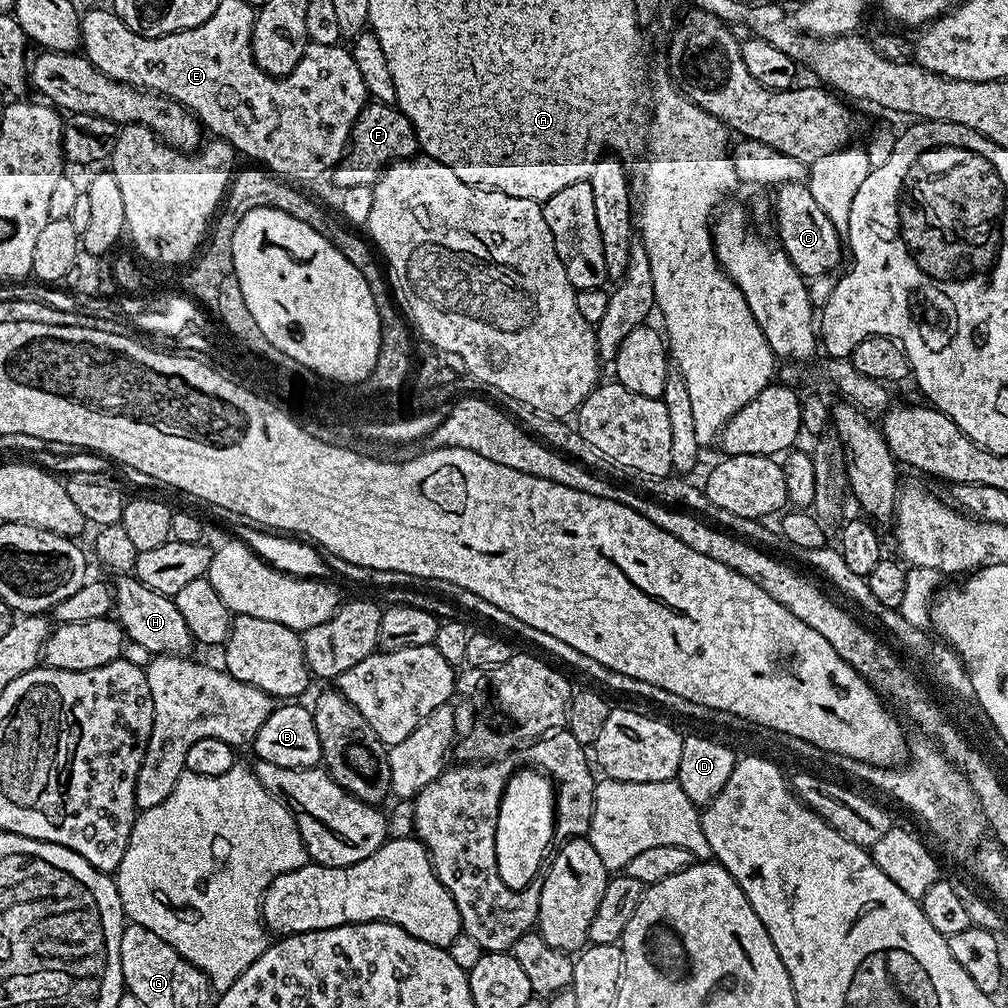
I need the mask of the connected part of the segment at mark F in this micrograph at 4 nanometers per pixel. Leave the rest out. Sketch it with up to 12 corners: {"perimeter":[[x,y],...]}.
{"perimeter":[[369,99],[332,169],[340,190],[373,185],[411,160],[416,131],[395,104]]}

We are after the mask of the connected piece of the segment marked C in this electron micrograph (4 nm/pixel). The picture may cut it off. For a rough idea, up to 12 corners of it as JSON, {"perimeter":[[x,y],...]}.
{"perimeter":[[807,183],[775,189],[779,247],[805,278],[835,273],[842,234]]}

